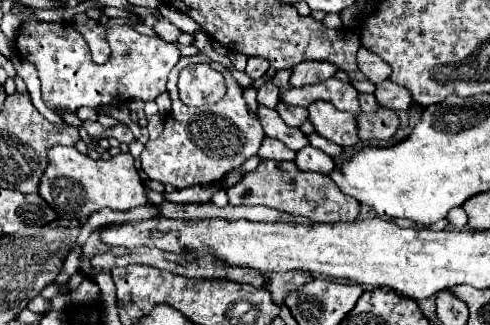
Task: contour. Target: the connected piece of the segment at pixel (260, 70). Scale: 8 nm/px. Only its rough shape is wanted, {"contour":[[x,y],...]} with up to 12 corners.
{"contour":[[249,58],[245,74],[251,80],[265,76],[267,60]]}

